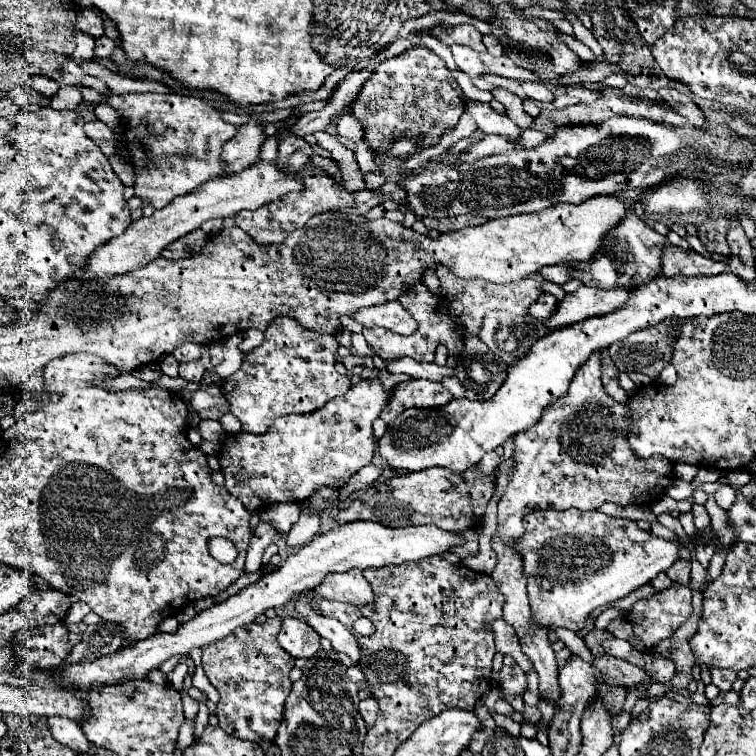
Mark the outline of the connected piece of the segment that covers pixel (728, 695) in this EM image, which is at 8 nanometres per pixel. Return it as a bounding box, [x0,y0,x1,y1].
[710,691,740,705]

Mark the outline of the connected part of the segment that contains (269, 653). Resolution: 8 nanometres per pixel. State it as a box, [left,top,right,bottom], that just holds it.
[202,617,294,743]

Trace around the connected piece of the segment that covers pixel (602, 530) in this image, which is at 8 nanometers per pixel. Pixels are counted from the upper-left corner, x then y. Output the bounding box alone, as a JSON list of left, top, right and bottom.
[510,509,678,631]

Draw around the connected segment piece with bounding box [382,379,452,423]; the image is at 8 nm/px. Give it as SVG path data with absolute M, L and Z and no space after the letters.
M410 379L406 383L398 383L394 387L390 405L382 411L382 419L386 423L392 423L394 417L410 407L442 407L452 399L450 391L444 389L440 383L432 383L426 379Z

